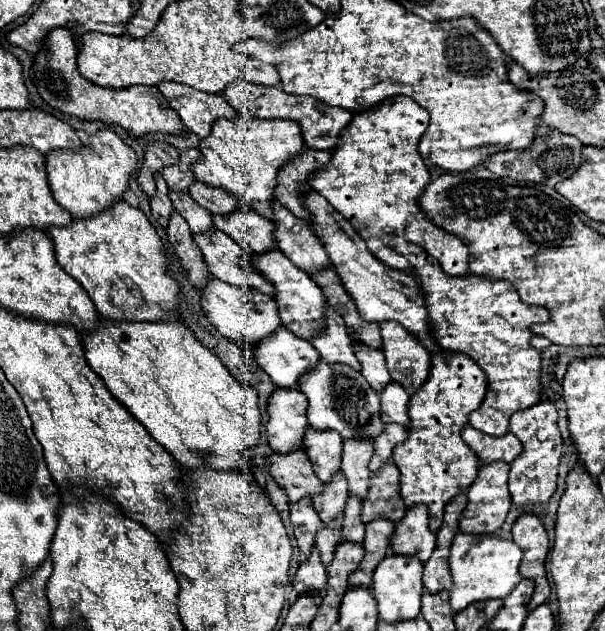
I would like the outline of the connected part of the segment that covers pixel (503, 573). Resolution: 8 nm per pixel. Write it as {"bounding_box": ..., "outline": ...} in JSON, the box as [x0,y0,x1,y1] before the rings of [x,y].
{"bounding_box":[449,533,521,613],"outline":[[[457,533],[453,539],[451,557],[449,557],[449,569],[453,575],[453,589],[451,589],[449,603],[453,613],[477,601],[505,599],[521,581],[519,561],[521,561],[521,549],[513,541],[507,541],[495,535]]]}

